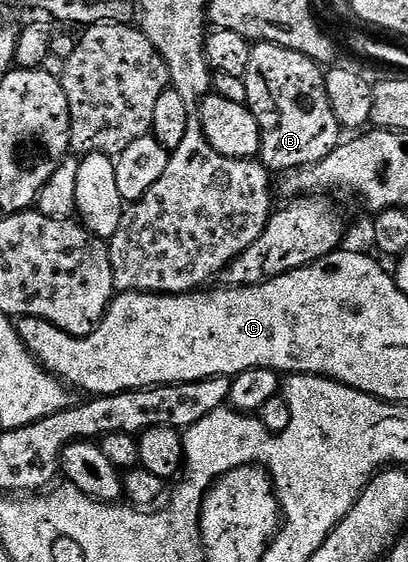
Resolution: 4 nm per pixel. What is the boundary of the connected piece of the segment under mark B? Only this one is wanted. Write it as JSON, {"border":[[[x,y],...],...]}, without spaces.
{"border":[[[259,41],[253,45],[244,79],[245,104],[261,124],[263,144],[259,157],[266,169],[303,169],[319,163],[342,144],[343,130],[327,99],[325,73],[318,62],[299,51]]]}

